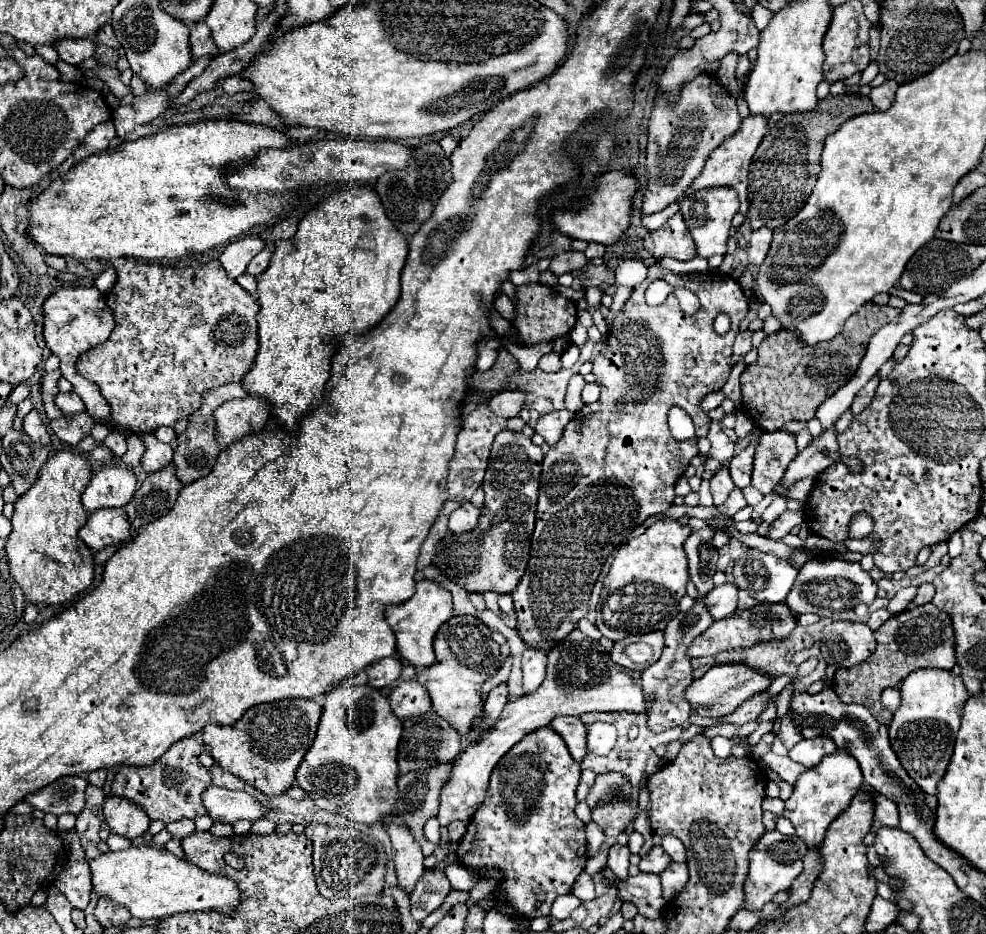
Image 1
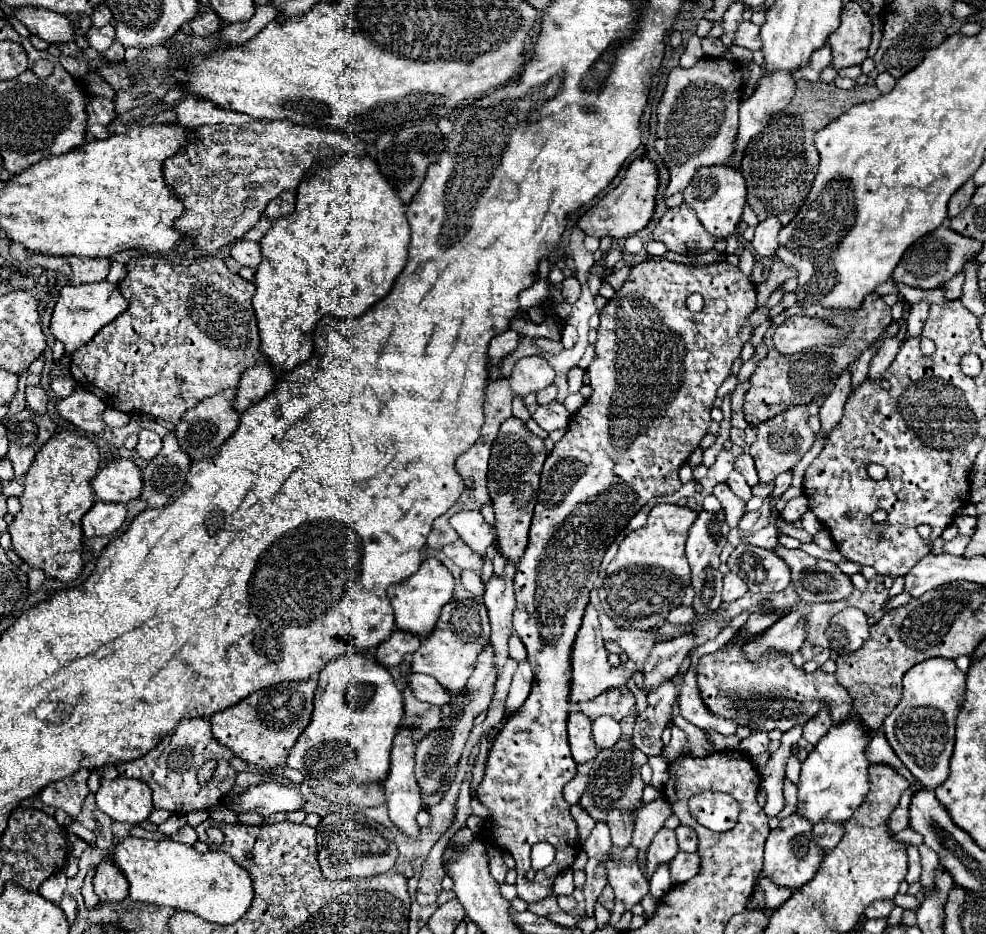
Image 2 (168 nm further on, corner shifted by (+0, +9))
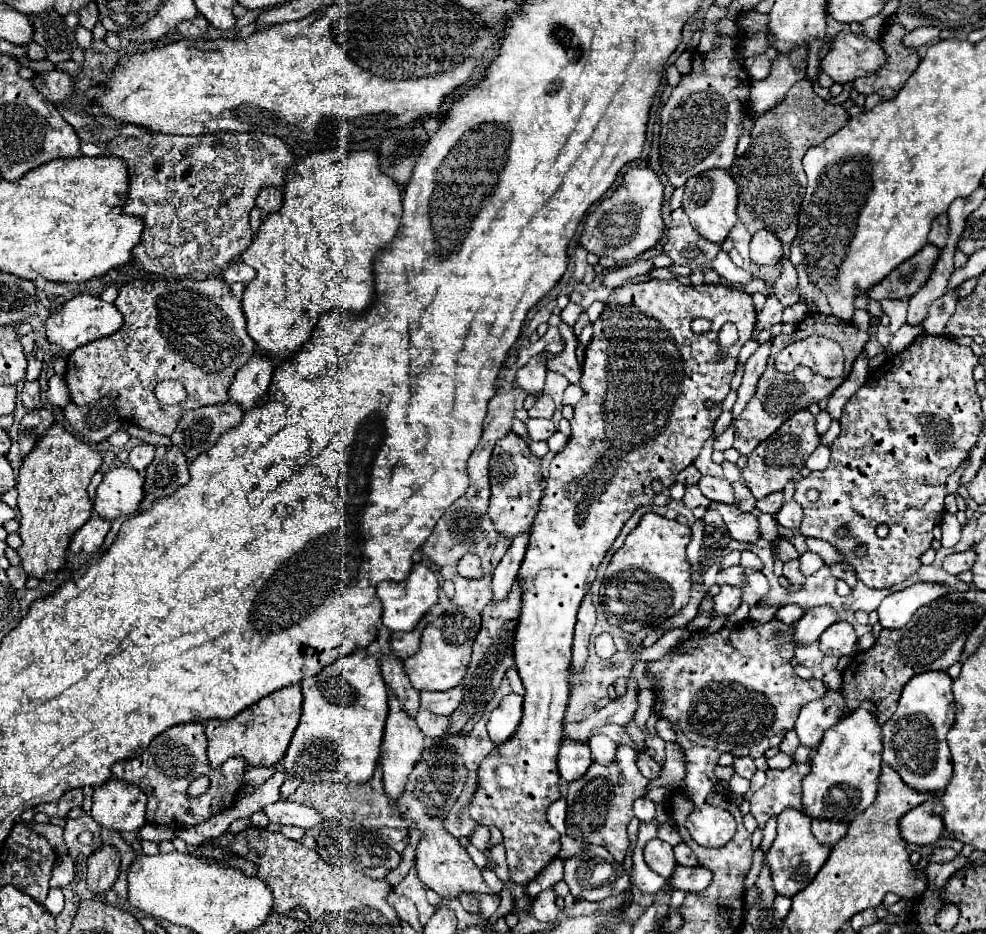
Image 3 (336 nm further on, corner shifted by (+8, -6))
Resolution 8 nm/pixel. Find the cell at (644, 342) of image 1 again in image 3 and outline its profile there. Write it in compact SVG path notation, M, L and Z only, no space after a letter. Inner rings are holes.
M652 279L648 283L626 283L612 289L600 319L592 325L594 335L586 347L580 379L584 397L574 405L568 445L564 451L556 453L550 463L540 509L530 529L530 543L518 571L522 607L514 631L514 661L526 689L522 723L518 725L518 735L514 735L510 743L494 747L484 757L478 769L478 787L470 801L470 815L478 823L498 825L502 831L510 879L516 885L526 887L560 853L560 835L550 827L546 809L560 797L556 757L564 737L564 711L570 699L568 675L578 607L596 579L598 565L630 515L642 505L668 505L668 487L676 481L676 475L698 457L704 441L712 435L714 421L722 413L720 401L730 391L738 351L752 337L754 323L756 311L752 297L744 291L724 285L682 285L676 279ZM696 317L710 319L712 329L702 335L694 333L690 325ZM726 321L736 323L740 339L726 351L726 357L720 359L718 331ZM654 479L664 485L660 493L652 491Z

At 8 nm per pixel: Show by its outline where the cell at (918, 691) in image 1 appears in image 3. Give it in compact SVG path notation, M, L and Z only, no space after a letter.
M926 671L914 675L902 689L898 709L882 727L882 761L892 767L900 779L922 793L940 795L952 777L952 757L946 733L954 725L952 679L944 671Z

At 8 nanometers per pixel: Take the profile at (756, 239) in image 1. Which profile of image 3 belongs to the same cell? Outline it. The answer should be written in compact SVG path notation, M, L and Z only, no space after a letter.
M758 231L750 241L750 259L756 265L776 265L782 257L780 241L774 233Z

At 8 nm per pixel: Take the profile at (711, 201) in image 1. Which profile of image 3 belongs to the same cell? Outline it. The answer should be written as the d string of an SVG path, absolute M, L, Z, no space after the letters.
M710 169L710 171L704 171L704 173L692 177L686 183L682 209L688 213L692 227L702 237L706 237L708 241L720 245L720 243L724 243L730 229L738 221L736 203L738 203L738 191L736 191L736 183L734 183L732 175L728 171L724 171L724 169Z

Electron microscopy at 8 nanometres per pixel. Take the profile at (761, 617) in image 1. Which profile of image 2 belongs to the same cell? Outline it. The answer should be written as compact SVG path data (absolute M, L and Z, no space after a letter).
M684 634L678 638L672 638L668 642L656 644L650 654L644 660L642 674L644 674L644 692L654 692L664 680L670 680L676 676L684 656L694 648L694 636Z

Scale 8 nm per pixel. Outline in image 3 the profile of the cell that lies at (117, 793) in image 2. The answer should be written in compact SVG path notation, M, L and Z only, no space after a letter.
M110 779L94 789L92 819L110 831L136 831L146 819L146 795L126 781Z

